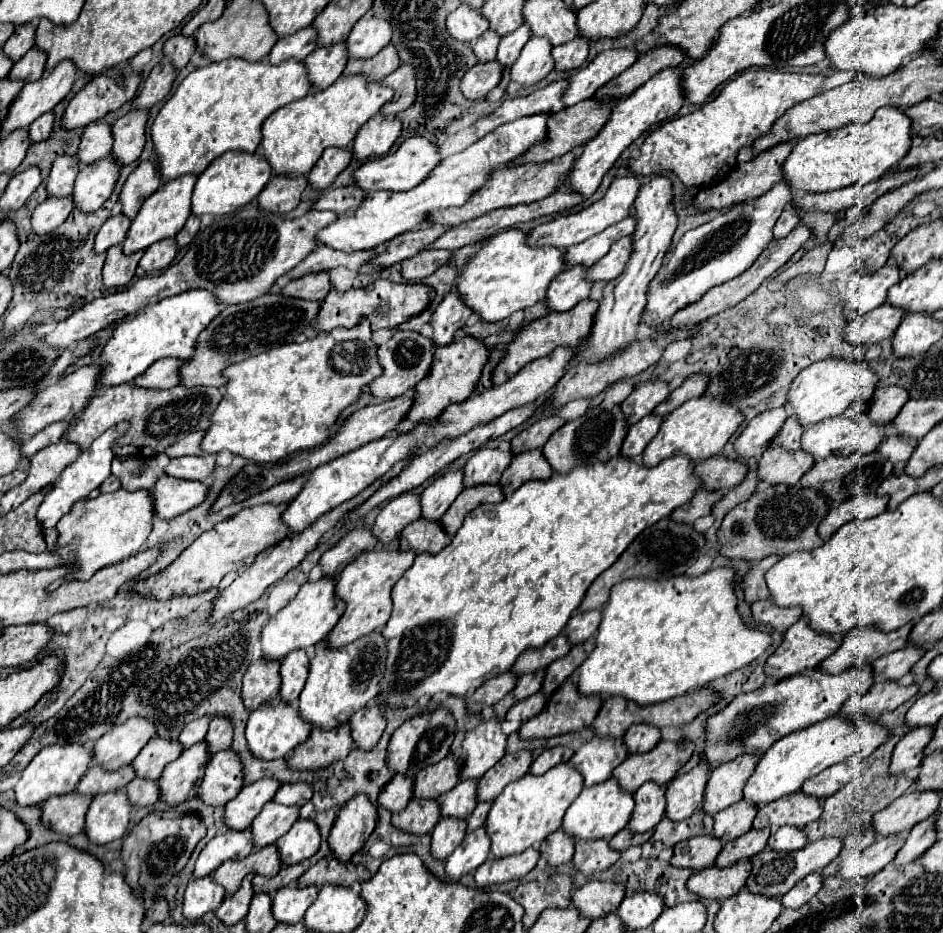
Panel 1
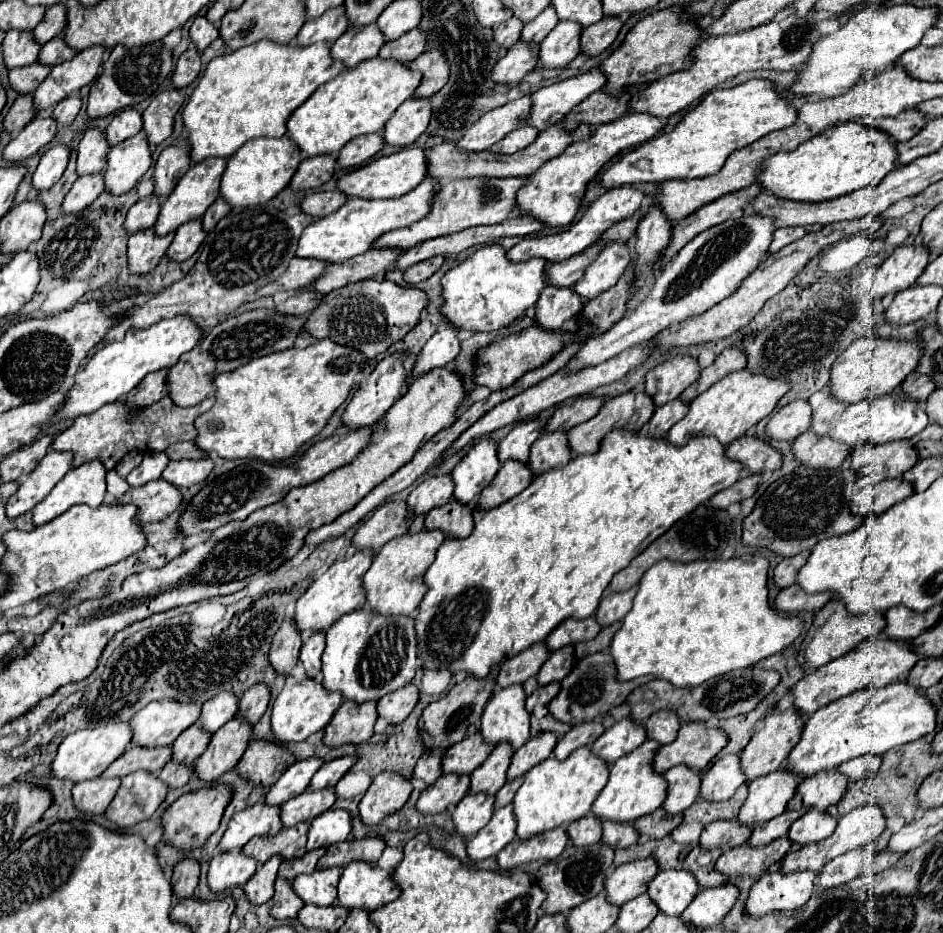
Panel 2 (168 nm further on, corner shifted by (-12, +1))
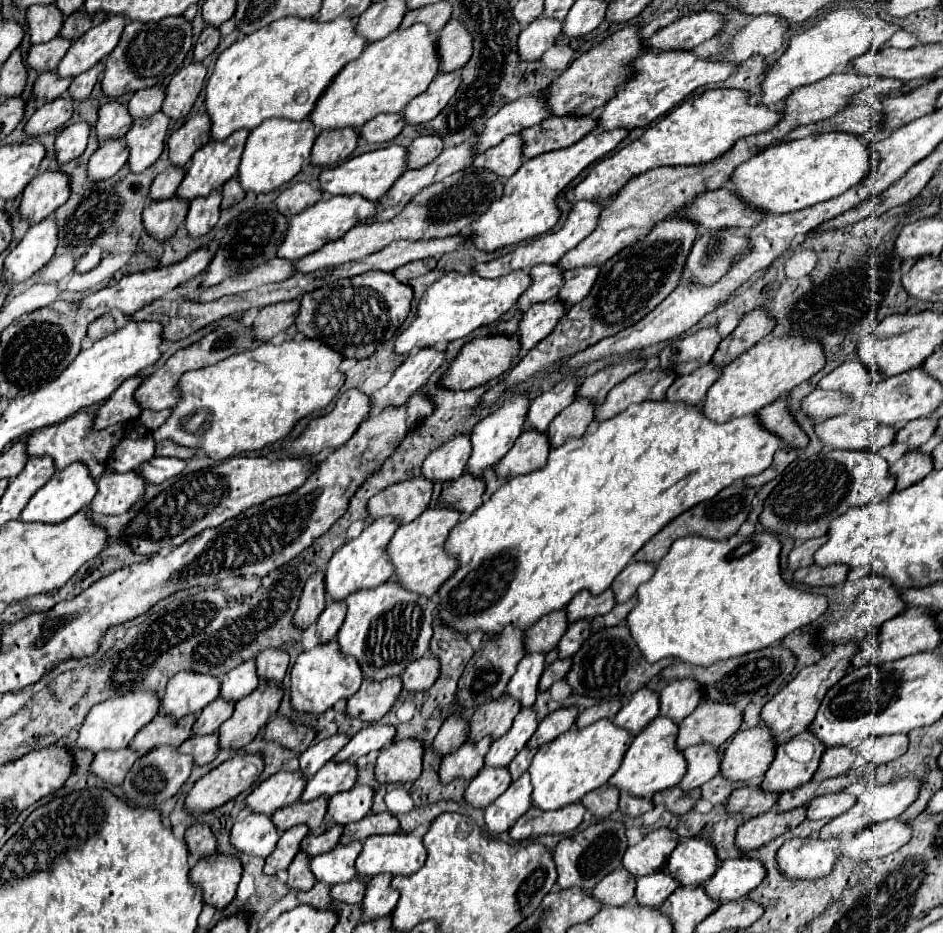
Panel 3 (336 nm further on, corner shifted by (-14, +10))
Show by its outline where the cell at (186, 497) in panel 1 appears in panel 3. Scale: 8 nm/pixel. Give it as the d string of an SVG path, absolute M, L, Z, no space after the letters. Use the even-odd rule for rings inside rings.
M103 473L97 477L97 495L91 501L91 513L117 515L125 513L141 499L145 481L137 473Z

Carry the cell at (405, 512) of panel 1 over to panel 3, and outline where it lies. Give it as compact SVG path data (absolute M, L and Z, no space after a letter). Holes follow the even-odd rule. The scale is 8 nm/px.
M469 433L455 435L447 443L439 445L437 449L433 449L427 455L421 473L427 479L431 479L433 483L457 479L465 473L465 465L467 465L469 455L471 455Z

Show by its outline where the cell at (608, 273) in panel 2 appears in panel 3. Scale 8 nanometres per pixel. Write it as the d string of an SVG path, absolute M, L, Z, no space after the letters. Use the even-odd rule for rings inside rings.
M581 267L581 269L571 269L563 273L563 287L559 289L557 299L571 309L573 305L577 305L579 301L583 301L583 297L589 293L591 285L595 283L599 269L597 267Z

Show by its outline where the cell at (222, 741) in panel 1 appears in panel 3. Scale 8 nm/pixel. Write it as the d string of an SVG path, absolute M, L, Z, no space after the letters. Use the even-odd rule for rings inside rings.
M267 647L257 657L257 675L261 681L283 681L289 667L289 653Z

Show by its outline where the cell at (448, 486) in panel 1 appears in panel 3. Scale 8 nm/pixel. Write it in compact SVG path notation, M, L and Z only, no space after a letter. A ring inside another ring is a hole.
M517 393L509 399L503 401L503 405L493 411L491 415L487 415L485 419L481 419L477 423L477 427L471 433L471 443L473 443L473 453L467 461L467 471L473 473L475 477L479 477L487 467L493 467L497 463L497 459L501 459L511 445L515 443L515 439L521 435L523 427L525 427L525 419L527 419L527 409L529 409L529 397L525 393Z

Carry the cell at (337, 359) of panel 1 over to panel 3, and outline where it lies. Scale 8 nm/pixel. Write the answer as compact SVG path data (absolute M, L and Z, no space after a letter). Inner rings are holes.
M301 339L301 341L283 341L281 345L261 343L239 355L231 355L215 365L203 367L199 371L187 371L179 379L181 401L173 407L169 421L155 429L155 441L171 439L177 445L203 449L207 457L215 461L229 459L243 451L257 451L265 445L271 445L289 435L293 425L313 411L321 411L329 405L335 393L341 389L345 375L339 371L341 355L329 349L327 345Z

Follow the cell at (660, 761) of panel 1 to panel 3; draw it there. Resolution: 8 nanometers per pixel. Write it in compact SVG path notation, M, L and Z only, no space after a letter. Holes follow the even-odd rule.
M703 701L689 717L681 721L677 747L687 749L703 741L721 747L731 735L739 731L741 723L743 711L735 705Z

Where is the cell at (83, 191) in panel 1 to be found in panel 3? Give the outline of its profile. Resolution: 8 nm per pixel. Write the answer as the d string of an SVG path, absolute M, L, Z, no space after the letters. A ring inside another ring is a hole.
M155 113L147 119L137 119L131 131L125 135L129 145L129 169L131 173L141 173L151 167L165 147L165 137L171 119L165 113Z

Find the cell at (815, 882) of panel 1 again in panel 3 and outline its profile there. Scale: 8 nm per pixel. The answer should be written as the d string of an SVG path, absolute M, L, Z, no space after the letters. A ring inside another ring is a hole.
M899 817L869 825L859 835L841 841L841 855L853 859L881 859L911 839L911 827Z

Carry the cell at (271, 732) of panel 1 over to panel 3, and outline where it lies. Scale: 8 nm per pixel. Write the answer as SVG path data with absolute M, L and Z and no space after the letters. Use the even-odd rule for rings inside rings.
M335 639L329 643L319 643L317 647L303 651L291 669L293 709L305 713L323 713L333 707L339 699L349 699L353 693L357 693L361 681L363 673L359 669L359 663L355 663L355 657L343 657Z

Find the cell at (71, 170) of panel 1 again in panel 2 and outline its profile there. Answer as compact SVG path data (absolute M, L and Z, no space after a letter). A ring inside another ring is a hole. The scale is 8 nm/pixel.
M95 128L87 130L77 148L77 176L93 176L105 170L107 152L109 144L105 140L105 134Z

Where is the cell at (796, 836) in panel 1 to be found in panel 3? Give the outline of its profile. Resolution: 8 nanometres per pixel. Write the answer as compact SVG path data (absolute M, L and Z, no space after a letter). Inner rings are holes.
M837 791L837 793L831 793L831 795L821 795L821 797L815 797L811 803L809 803L809 809L807 809L807 817L809 819L835 819L839 817L841 813L849 811L853 807L853 795L847 793L847 791Z

